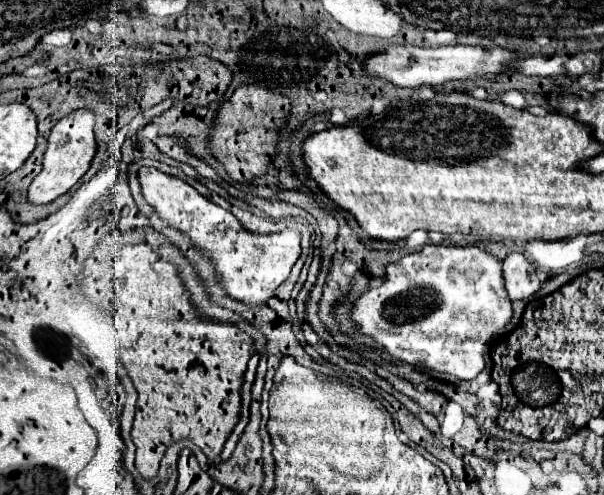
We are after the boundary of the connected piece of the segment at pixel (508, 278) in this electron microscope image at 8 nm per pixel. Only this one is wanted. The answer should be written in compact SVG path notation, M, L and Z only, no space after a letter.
M510 253L504 259L502 267L510 299L526 299L540 289L540 279L536 275L536 269L522 253Z

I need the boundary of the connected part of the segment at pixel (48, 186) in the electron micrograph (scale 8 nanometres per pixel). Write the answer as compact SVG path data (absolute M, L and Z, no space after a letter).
M78 109L60 119L50 137L48 137L48 149L44 155L44 169L42 173L32 181L28 189L28 201L34 205L44 205L54 201L56 197L64 195L72 185L78 183L78 179L90 169L90 163L96 155L96 141L94 141L94 113L88 109Z

